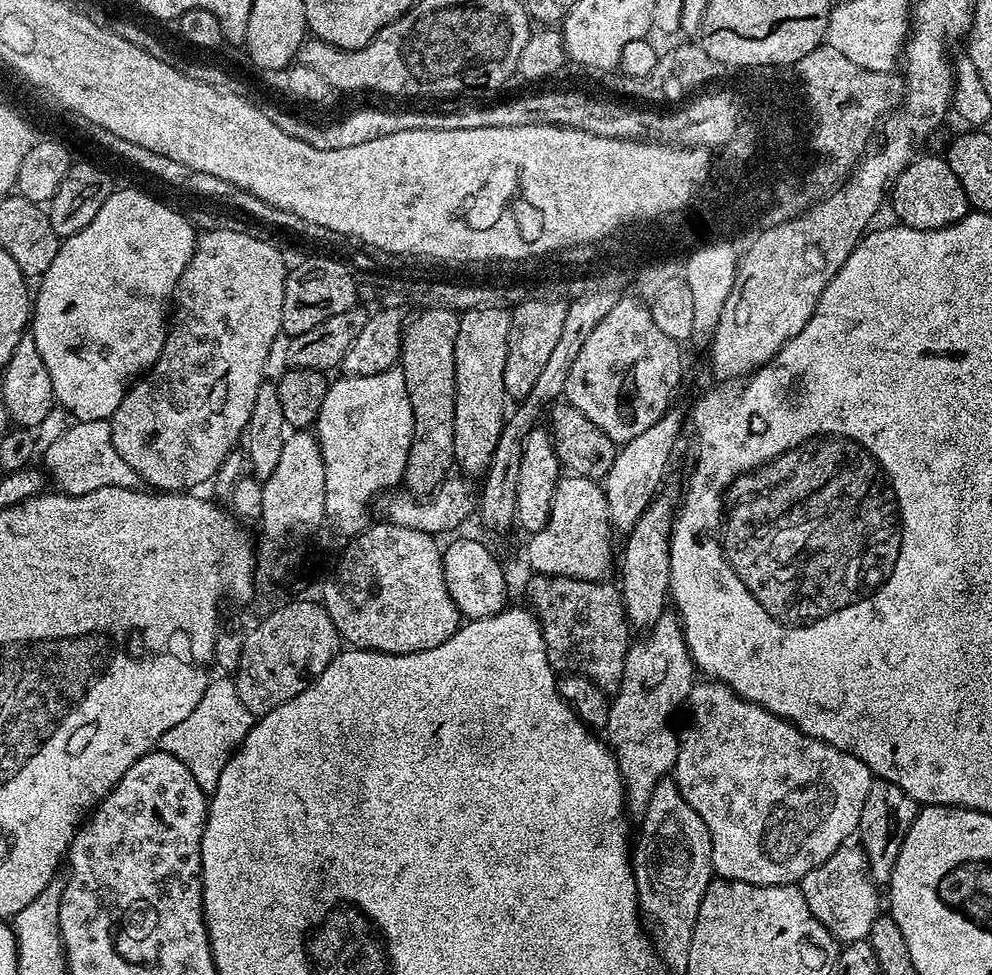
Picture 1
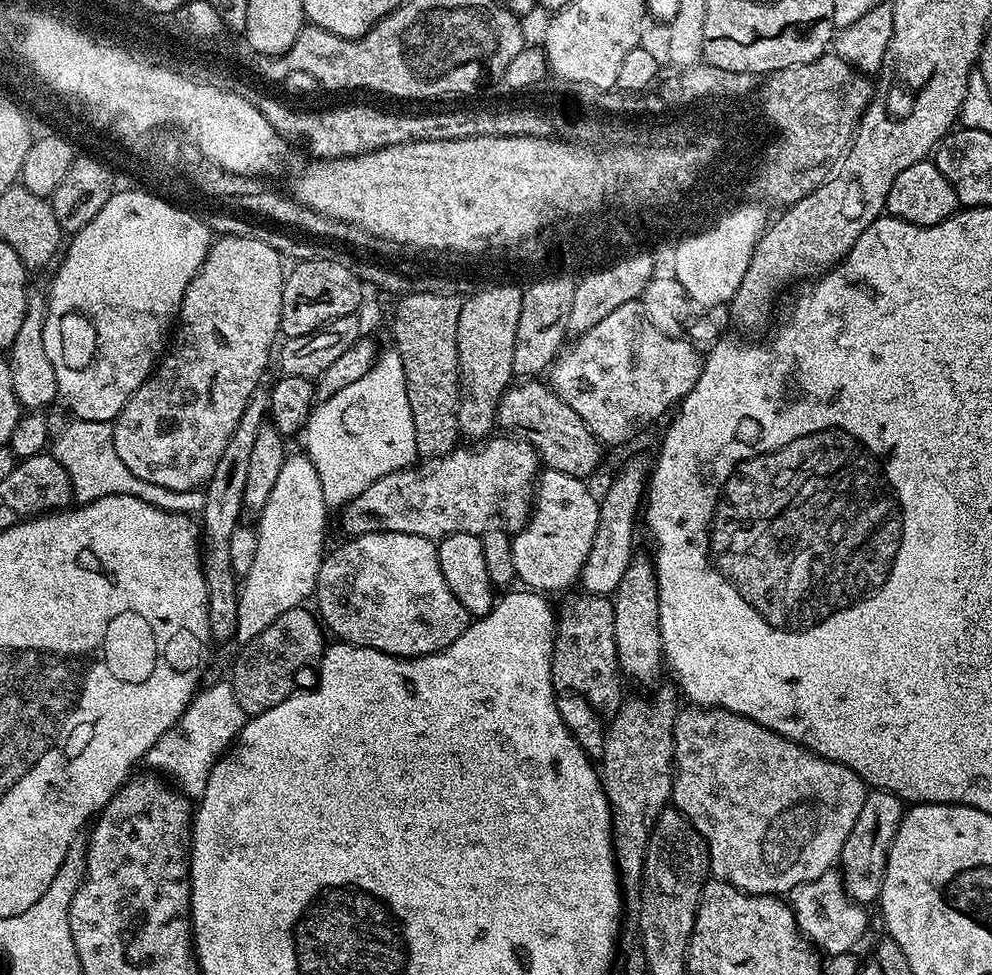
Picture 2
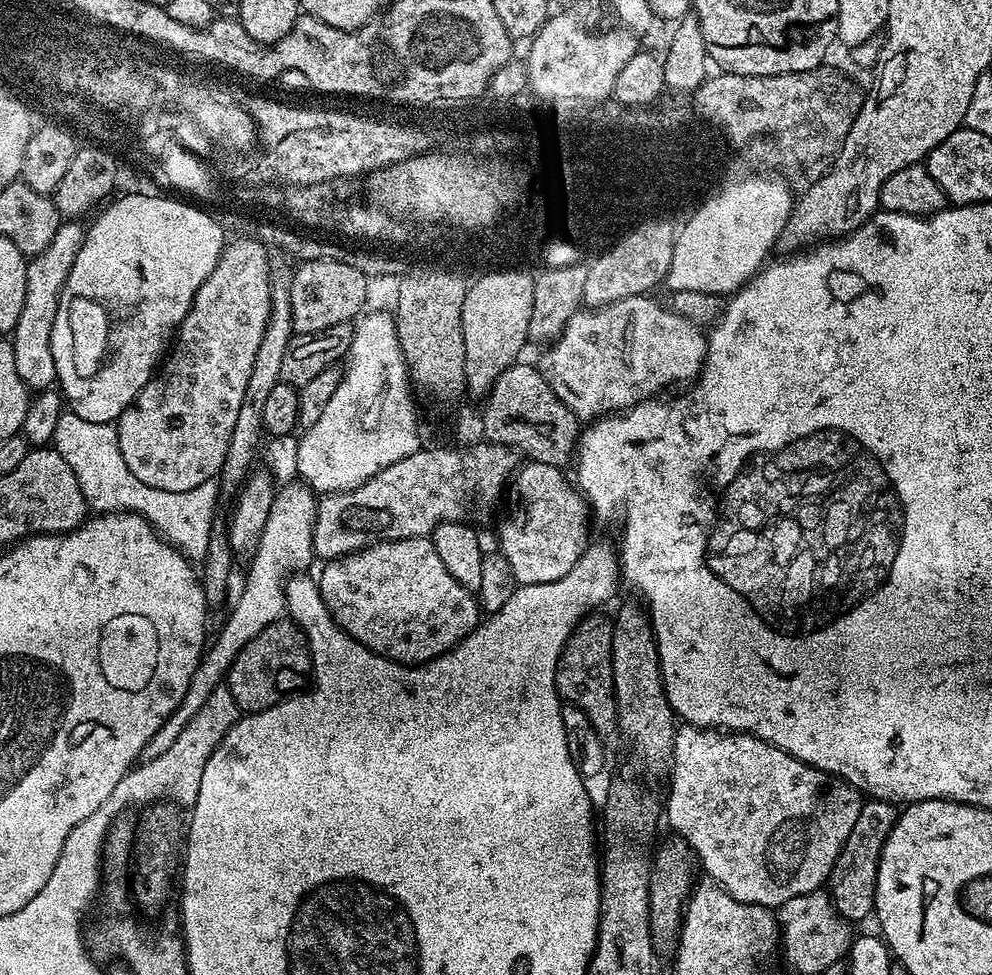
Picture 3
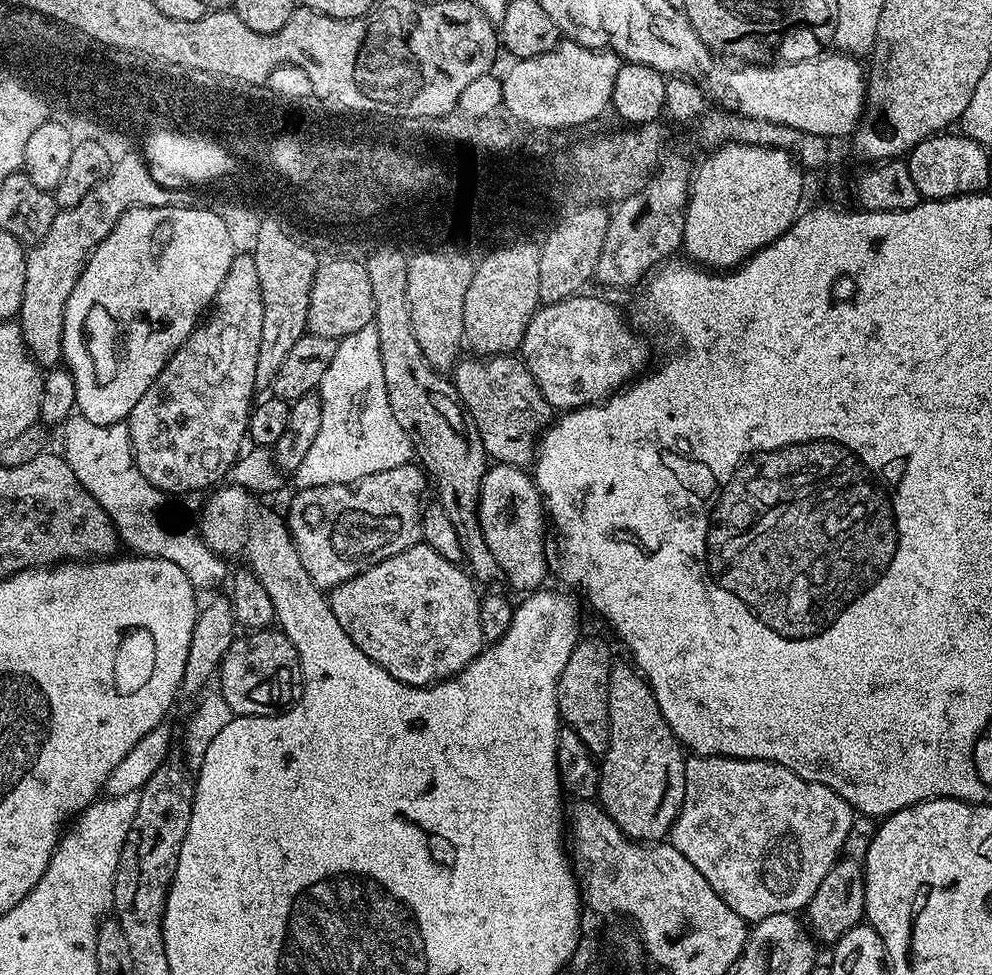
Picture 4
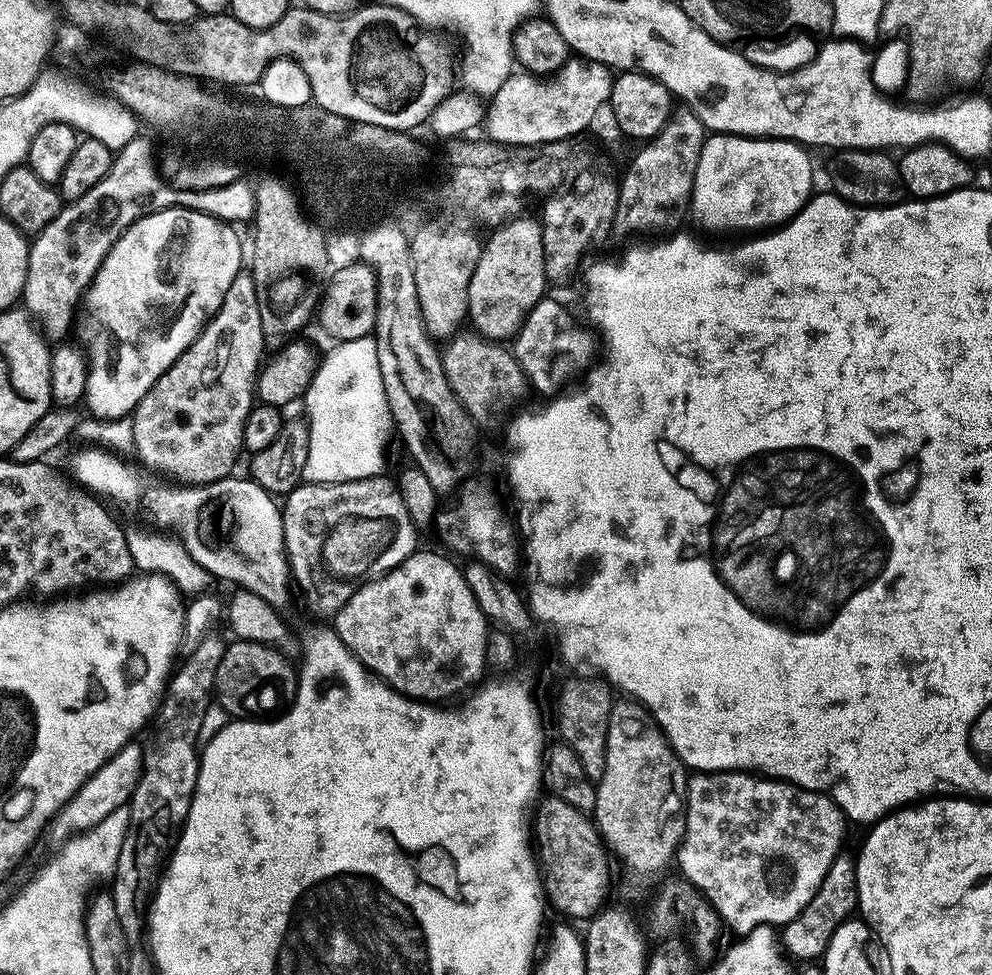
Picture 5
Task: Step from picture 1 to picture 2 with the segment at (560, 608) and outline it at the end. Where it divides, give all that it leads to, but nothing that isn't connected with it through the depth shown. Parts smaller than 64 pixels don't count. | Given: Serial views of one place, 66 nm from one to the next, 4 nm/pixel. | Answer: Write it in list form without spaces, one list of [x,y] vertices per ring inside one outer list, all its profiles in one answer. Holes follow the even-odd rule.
[[[584,594],[581,597],[558,612],[552,651],[552,686],[562,692],[582,694],[601,718],[611,718],[618,714],[626,699],[620,685],[622,673],[614,636],[614,606],[608,596]]]

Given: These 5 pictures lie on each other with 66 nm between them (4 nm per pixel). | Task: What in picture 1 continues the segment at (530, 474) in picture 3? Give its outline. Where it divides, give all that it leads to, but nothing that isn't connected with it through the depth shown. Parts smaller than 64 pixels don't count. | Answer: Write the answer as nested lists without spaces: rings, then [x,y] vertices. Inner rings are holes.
[[[568,474],[556,486],[552,499],[552,510],[546,526],[531,533],[528,544],[528,564],[533,573],[541,576],[574,576],[579,580],[603,581],[612,572],[612,517],[608,515],[608,499],[604,489],[588,476]]]

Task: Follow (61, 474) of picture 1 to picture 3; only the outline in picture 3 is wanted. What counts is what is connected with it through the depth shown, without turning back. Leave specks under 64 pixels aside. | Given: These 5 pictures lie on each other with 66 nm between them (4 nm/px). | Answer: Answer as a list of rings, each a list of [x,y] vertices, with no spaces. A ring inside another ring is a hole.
[[[65,410],[58,418],[51,447],[62,454],[70,470],[74,470],[78,486],[82,486],[84,501],[93,513],[136,512],[139,516],[145,516],[149,524],[189,561],[203,561],[216,518],[216,499],[222,496],[222,489],[215,479],[202,482],[202,486],[194,486],[194,490],[181,492],[146,486],[146,482],[130,474],[130,466],[126,466],[122,458],[115,423],[86,422],[86,418],[78,418],[78,414],[70,410]]]

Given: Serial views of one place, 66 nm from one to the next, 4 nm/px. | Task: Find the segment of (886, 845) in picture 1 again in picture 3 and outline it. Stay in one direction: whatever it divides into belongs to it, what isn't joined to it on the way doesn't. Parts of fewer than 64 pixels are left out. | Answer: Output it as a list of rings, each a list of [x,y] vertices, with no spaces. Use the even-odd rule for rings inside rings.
[[[868,798],[861,803],[858,822],[854,822],[854,830],[850,830],[826,881],[826,891],[832,897],[832,905],[842,919],[855,922],[864,920],[867,916],[869,919],[873,915],[876,907],[878,862],[882,846],[890,830],[896,825],[897,815],[897,805],[888,804],[885,800]]]

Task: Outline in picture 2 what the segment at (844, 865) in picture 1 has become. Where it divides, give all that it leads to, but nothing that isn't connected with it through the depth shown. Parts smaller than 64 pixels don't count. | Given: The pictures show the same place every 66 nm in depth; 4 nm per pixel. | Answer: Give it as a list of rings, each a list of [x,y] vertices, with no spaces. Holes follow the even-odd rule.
[[[833,870],[822,874],[817,880],[807,880],[790,893],[792,912],[796,916],[796,924],[801,933],[813,940],[821,953],[837,956],[843,952],[851,952],[856,943],[864,936],[868,928],[868,916],[865,905],[856,903],[848,894],[844,877],[839,871]],[[816,944],[817,945],[816,945]],[[824,951],[824,952],[823,952]]]

